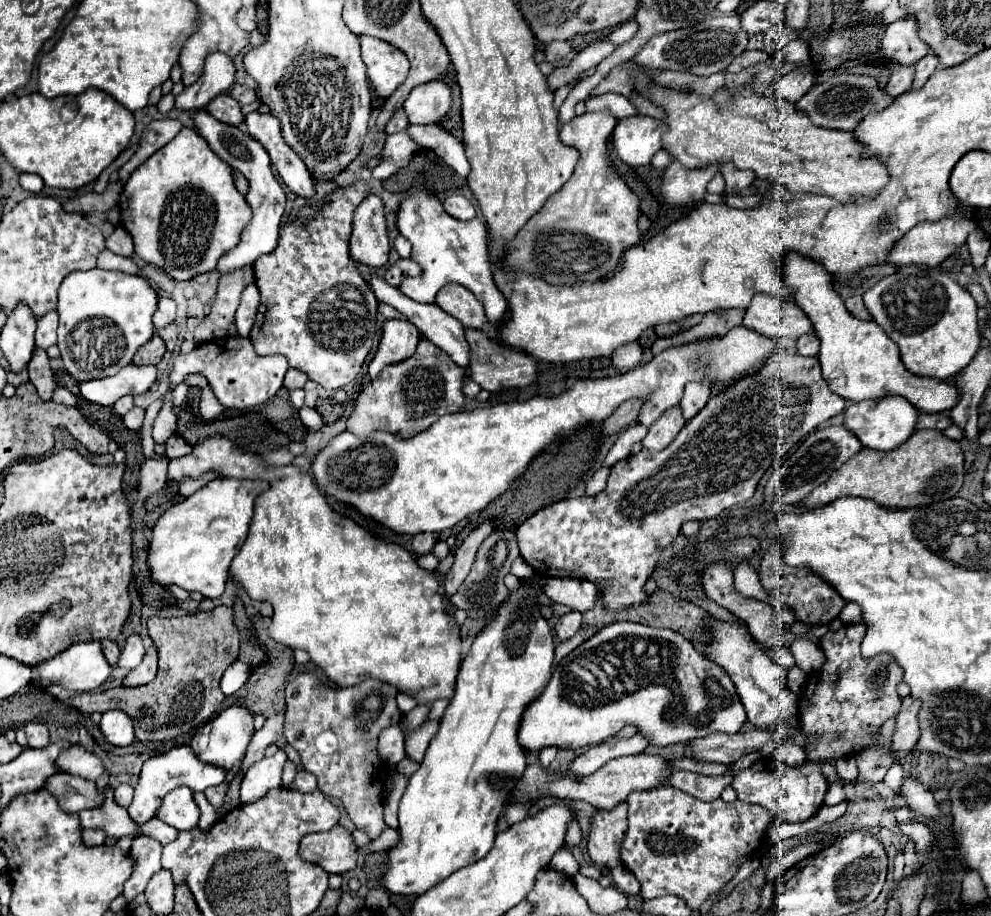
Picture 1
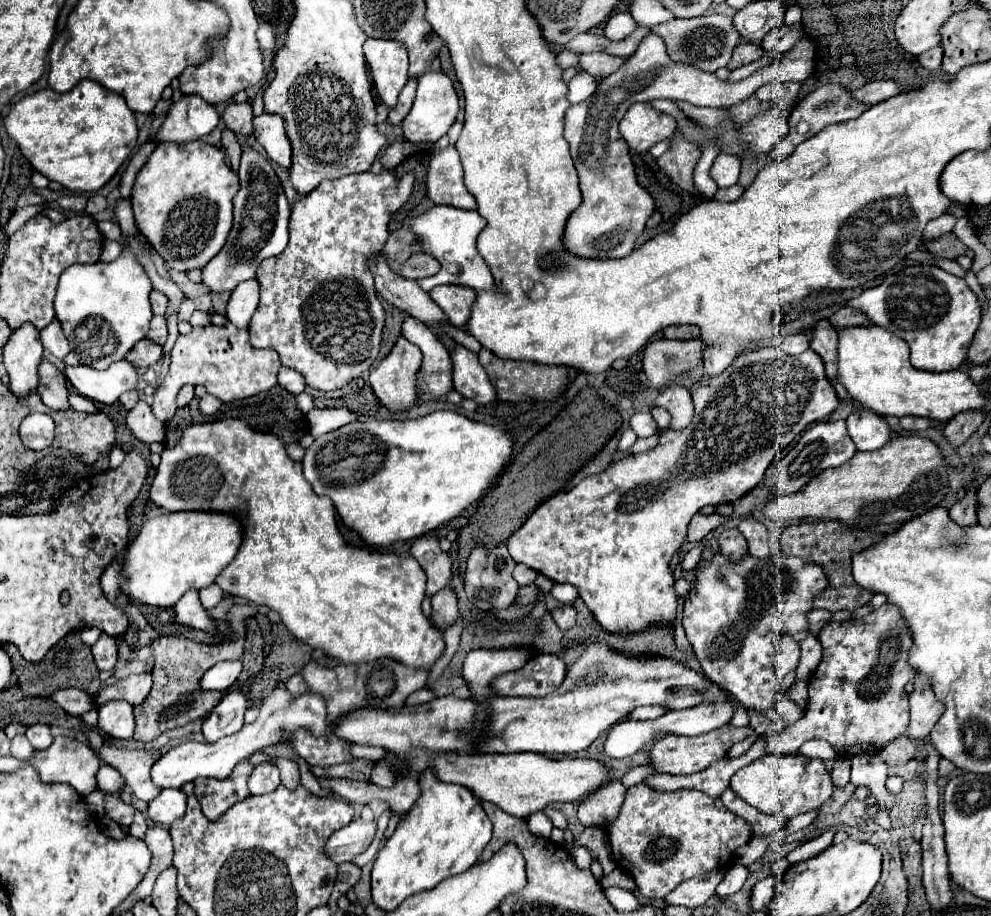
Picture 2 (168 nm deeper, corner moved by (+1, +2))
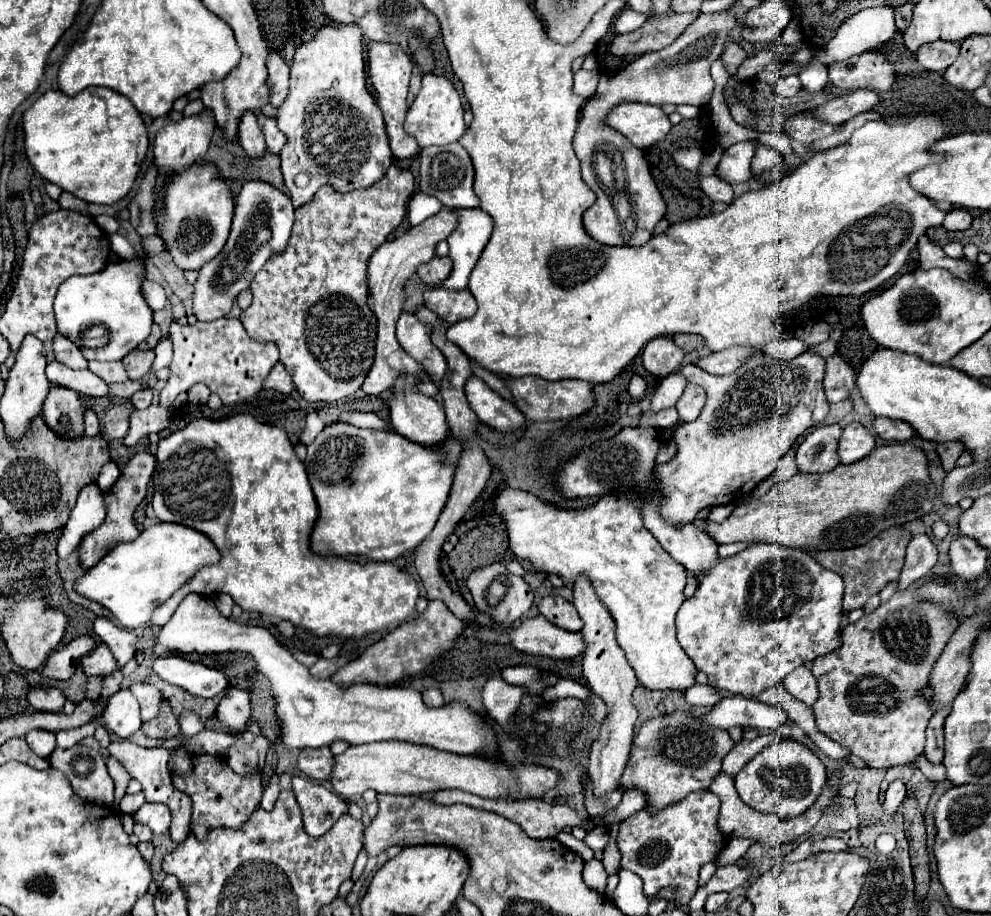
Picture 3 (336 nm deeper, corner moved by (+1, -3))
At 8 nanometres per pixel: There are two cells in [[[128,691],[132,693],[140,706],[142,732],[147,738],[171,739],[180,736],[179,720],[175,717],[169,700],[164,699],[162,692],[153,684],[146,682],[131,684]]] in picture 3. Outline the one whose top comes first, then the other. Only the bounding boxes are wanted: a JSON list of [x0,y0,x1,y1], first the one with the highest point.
[[128,682,164,722],[142,699,180,739]]

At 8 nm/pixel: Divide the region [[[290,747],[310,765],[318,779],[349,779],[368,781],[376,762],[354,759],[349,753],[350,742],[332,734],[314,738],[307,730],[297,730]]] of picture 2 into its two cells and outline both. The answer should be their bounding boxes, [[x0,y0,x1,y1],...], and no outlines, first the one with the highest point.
[[290,730,354,767],[310,759,376,781]]

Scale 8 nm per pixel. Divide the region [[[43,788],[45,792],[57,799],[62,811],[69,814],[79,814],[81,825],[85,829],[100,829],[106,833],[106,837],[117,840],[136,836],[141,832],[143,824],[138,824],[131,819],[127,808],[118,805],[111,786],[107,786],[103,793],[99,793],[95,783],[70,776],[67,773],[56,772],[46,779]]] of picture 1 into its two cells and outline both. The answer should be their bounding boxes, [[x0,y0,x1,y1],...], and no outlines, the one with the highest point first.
[[43,773,103,814],[79,786,143,838]]

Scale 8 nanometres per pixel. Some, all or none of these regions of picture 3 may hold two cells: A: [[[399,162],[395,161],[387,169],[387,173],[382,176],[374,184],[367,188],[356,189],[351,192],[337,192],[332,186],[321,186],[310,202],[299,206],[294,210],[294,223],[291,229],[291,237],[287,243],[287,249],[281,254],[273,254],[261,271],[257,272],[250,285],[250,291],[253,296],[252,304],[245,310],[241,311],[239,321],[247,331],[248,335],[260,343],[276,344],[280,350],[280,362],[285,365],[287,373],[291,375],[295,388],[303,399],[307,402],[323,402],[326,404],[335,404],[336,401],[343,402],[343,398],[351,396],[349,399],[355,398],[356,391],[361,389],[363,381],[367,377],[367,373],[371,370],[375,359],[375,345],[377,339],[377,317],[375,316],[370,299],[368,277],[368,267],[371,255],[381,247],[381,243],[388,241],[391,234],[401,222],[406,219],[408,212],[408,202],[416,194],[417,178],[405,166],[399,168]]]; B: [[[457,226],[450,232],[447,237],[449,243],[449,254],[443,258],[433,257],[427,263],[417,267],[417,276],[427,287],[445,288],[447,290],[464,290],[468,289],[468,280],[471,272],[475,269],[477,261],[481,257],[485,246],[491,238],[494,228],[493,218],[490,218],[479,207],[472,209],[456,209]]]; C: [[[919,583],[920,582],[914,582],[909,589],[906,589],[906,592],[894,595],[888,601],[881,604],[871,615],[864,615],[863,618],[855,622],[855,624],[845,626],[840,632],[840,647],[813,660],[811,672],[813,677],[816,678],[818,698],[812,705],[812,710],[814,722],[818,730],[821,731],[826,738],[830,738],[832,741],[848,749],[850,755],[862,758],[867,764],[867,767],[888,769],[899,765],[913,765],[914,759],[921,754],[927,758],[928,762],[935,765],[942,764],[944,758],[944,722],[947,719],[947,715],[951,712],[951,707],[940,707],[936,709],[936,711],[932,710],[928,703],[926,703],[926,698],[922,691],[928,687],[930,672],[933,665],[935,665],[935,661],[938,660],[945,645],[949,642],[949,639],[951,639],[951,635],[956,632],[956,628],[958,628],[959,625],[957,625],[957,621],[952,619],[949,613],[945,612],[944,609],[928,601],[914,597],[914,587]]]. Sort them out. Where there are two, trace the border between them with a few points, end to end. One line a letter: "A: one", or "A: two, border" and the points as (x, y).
A: one
B: two, border (448, 256), (451, 263), (450, 272), (443, 281), (434, 287)
C: two, border (934, 711), (925, 728), (925, 742), (922, 753)

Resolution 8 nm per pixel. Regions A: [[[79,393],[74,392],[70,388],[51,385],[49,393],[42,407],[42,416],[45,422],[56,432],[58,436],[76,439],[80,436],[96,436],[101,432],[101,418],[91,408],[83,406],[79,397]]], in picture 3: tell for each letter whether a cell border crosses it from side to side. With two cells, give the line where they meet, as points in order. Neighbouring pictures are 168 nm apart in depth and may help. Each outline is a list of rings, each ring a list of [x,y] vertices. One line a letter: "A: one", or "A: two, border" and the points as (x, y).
A: two, border (84, 407), (82, 416), (84, 434)

